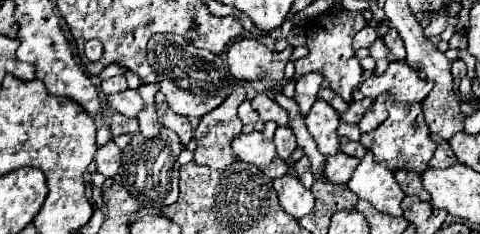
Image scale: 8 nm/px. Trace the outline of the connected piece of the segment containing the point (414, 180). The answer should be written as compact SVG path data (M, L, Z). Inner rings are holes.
M396 170L394 172L396 182L400 184L400 188L408 194L408 196L418 196L422 200L430 200L430 194L422 188L422 176L414 174L414 172L406 172L406 170Z

